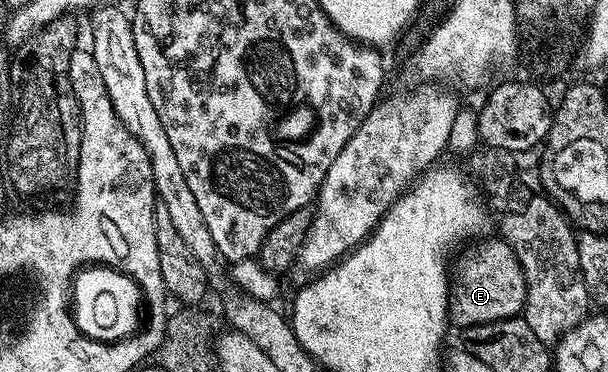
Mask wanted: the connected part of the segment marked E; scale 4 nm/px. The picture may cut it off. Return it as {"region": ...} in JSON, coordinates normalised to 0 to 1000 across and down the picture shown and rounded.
{"region":[[[786,642],[765,661],[773,667],[762,669],[758,691],[753,699],[750,691],[748,699],[748,728],[742,742],[738,855],[758,887],[773,882],[776,871],[857,849],[863,823],[867,769],[860,747],[860,720],[847,694],[847,672],[840,672],[832,645],[798,642]]]}

